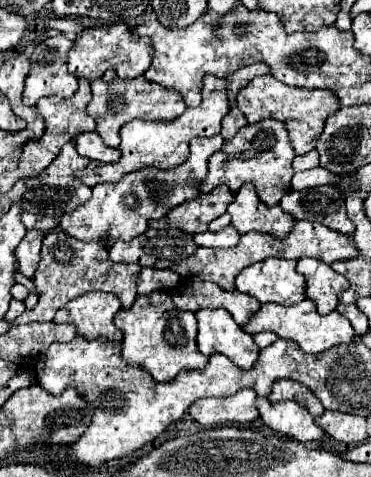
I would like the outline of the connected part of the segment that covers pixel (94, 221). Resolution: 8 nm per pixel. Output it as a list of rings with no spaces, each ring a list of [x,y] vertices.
[[[220,135],[216,137],[196,137],[190,141],[190,157],[186,163],[172,167],[172,169],[140,169],[134,173],[124,175],[118,183],[100,183],[92,187],[92,197],[76,207],[72,213],[64,215],[60,219],[60,227],[80,239],[80,241],[96,241],[104,245],[106,249],[112,247],[114,241],[130,241],[136,235],[142,235],[146,231],[148,221],[162,219],[172,207],[178,207],[180,203],[194,199],[200,195],[200,191],[192,185],[188,185],[186,177],[194,175],[202,179],[208,171],[208,157],[216,153],[222,147],[224,139]]]

